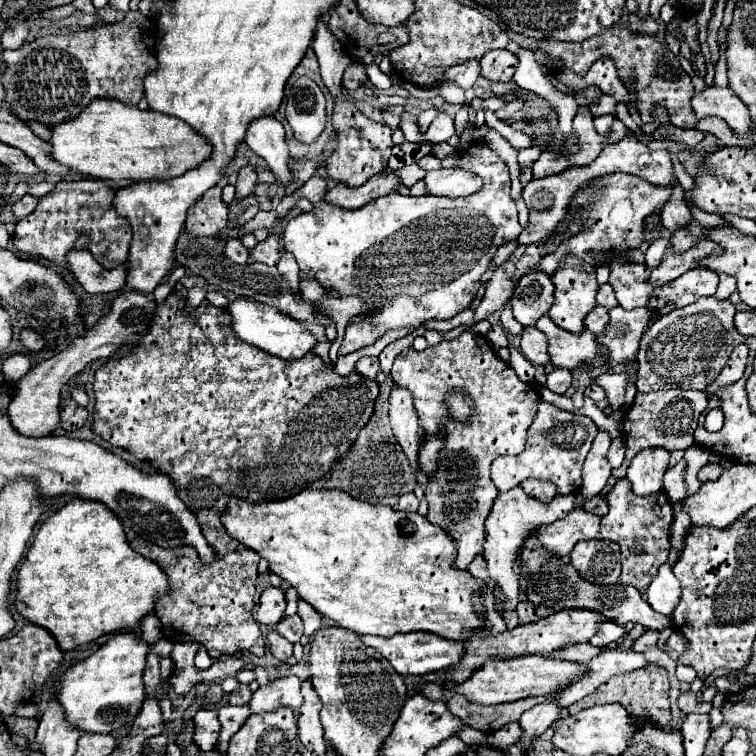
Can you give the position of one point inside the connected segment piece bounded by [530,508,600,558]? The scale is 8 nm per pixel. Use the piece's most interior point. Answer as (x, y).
(561, 537)

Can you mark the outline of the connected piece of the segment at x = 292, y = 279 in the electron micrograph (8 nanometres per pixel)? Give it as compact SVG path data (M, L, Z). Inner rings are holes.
M286 252L282 254L282 258L280 258L280 262L278 262L278 270L280 270L282 276L286 276L288 284L290 284L294 290L298 290L298 278L300 278L300 274L298 274L298 264L294 262L292 254L286 254Z

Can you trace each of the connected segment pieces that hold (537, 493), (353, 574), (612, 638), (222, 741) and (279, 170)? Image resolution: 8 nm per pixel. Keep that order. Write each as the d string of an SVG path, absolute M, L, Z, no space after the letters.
M524 480L520 484L524 488L524 492L540 502L550 502L556 496L556 486L552 482L546 480Z
M306 488L300 494L296 494L294 498L286 498L286 500L276 500L276 502L260 502L260 504L248 504L244 500L238 498L230 498L228 508L222 514L222 524L228 530L228 534L232 538L236 538L242 546L254 550L256 554L260 554L260 558L268 560L270 564L270 572L278 574L284 582L288 582L292 588L296 588L296 592L300 594L302 600L306 600L308 604L312 604L322 616L334 620L336 624L340 624L342 628L348 628L352 632L358 634L372 634L372 636L382 636L382 638L390 638L398 632L406 634L406 632L432 632L438 634L440 638L446 640L464 640L470 634L488 628L490 622L484 620L478 610L472 606L472 594L478 594L480 598L484 596L484 588L486 584L476 580L470 572L466 570L456 570L454 566L454 558L456 558L456 542L454 538L450 538L446 532L440 530L440 526L434 526L426 520L426 516L420 514L412 514L412 512L398 512L394 508L388 506L372 506L360 500L350 498L350 494L342 492L342 490L312 490Z
M602 622L602 626L598 626L598 632L590 638L592 646L608 646L610 642L616 642L622 636L624 628L614 624L614 622Z
M222 706L218 710L218 720L220 720L220 738L218 738L218 750L220 754L226 754L228 750L228 738L240 730L244 720L250 716L248 706Z
M262 116L250 122L246 130L244 142L262 156L270 170L282 180L284 186L290 184L290 170L288 170L288 144L284 138L284 126L274 116Z

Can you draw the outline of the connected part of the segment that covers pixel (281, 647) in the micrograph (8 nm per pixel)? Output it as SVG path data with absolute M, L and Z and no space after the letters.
M276 630L268 632L268 642L270 642L270 652L278 660L286 660L292 656L292 642L288 642L284 636L280 636Z

